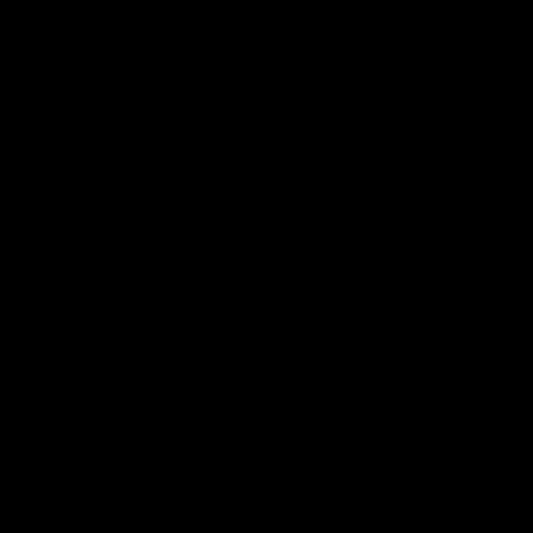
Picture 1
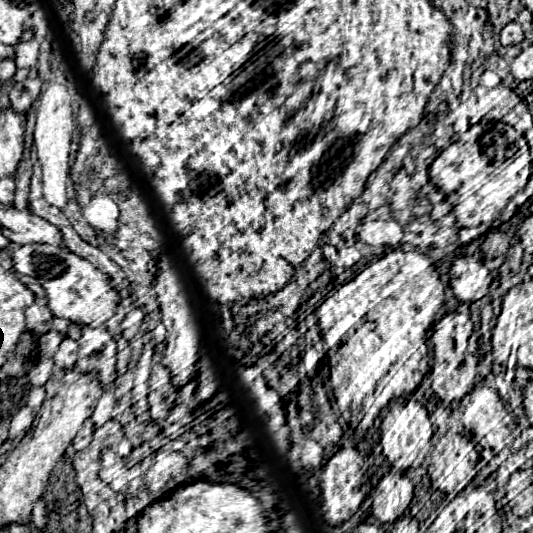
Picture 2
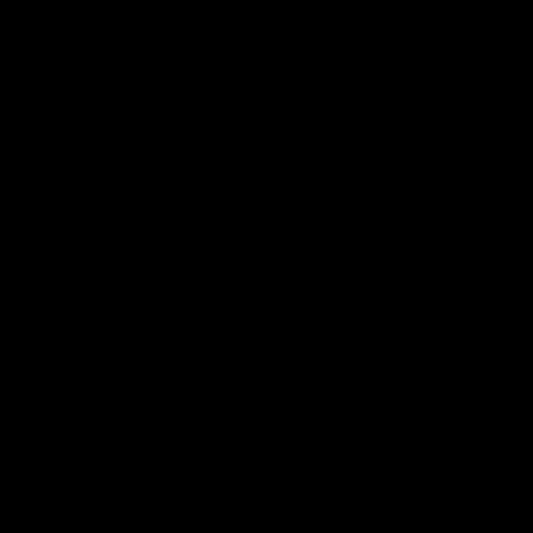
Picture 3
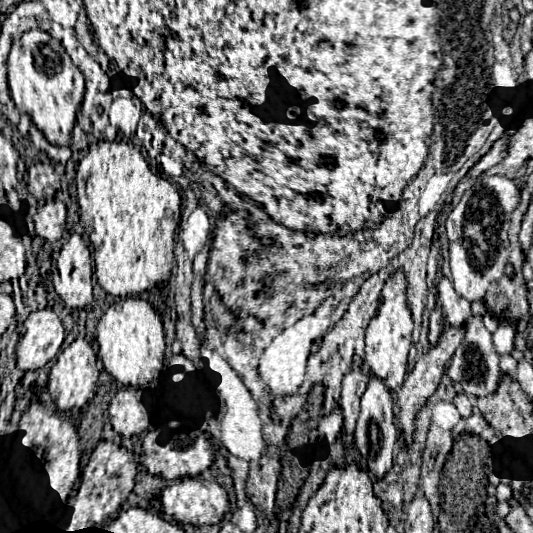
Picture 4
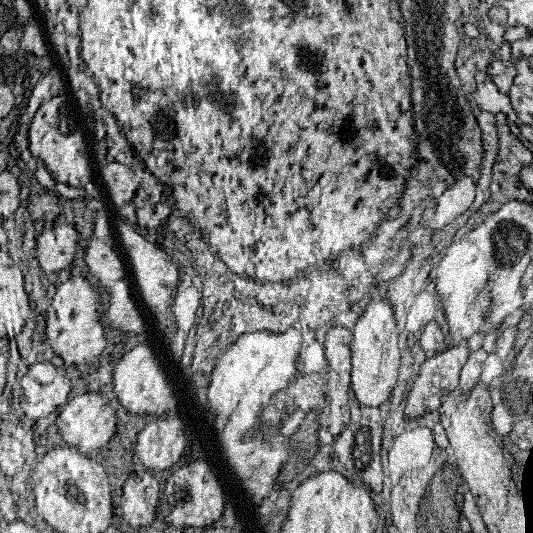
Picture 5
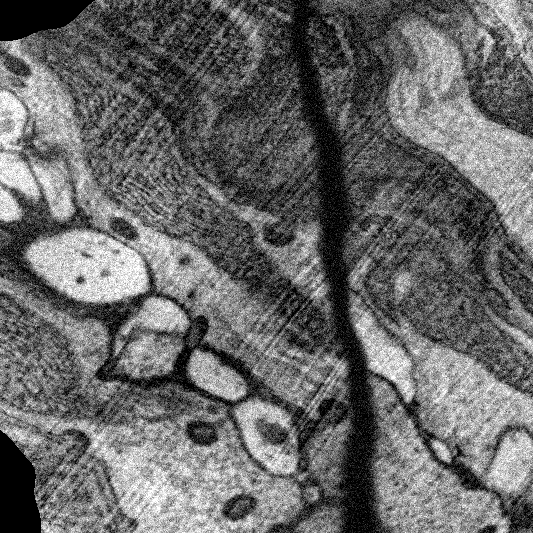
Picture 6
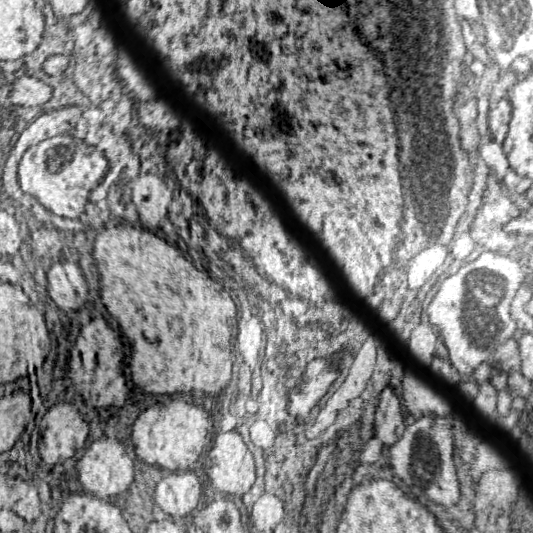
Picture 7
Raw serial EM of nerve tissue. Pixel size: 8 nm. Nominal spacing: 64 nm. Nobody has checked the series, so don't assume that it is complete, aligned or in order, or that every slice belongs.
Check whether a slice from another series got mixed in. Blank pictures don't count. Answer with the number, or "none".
6

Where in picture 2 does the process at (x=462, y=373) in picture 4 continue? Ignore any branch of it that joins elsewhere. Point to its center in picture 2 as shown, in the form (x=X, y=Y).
(x=64, y=359)

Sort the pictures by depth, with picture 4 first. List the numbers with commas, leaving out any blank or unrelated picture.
4, 7, 5, 2

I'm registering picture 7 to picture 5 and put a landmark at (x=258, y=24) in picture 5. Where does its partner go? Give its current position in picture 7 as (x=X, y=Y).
(x=233, y=79)

